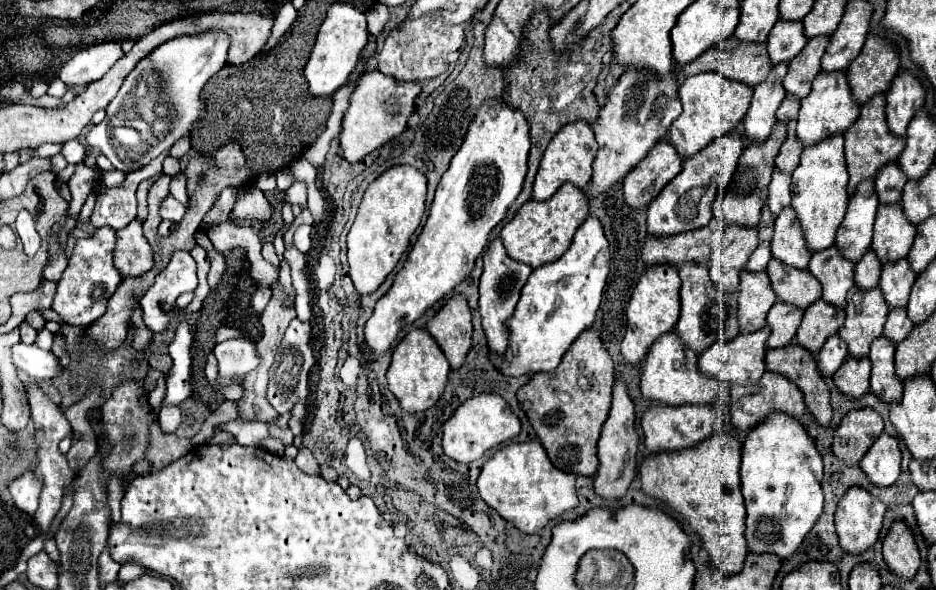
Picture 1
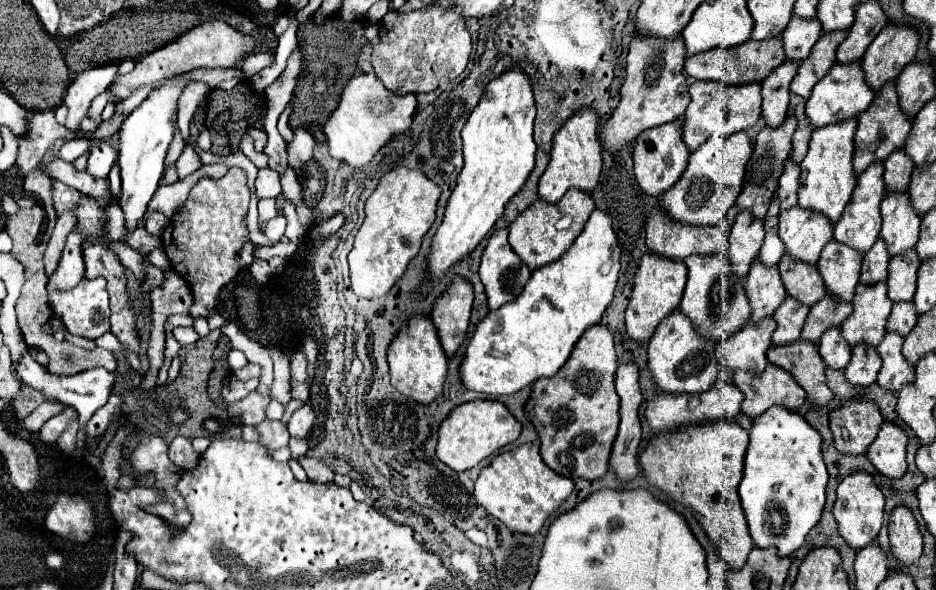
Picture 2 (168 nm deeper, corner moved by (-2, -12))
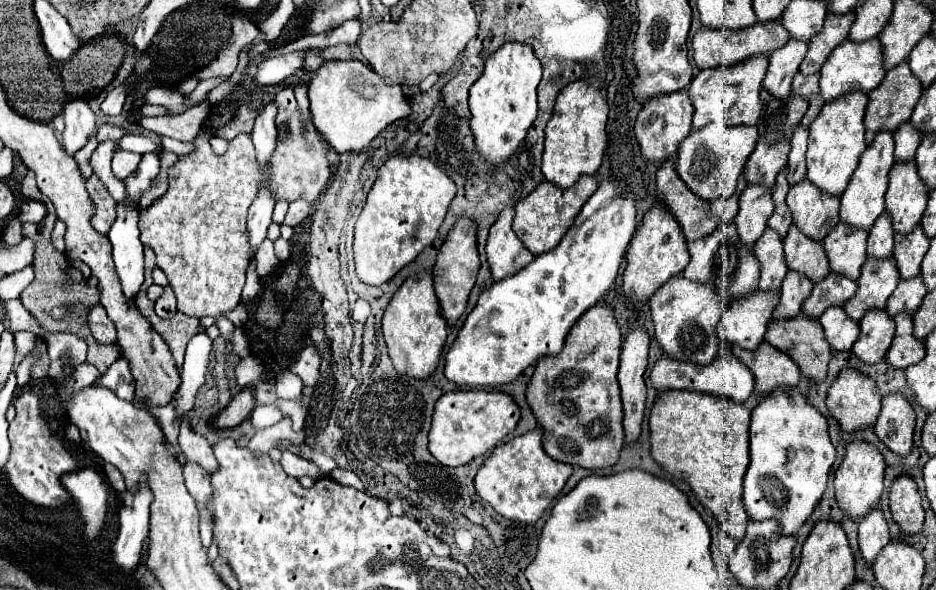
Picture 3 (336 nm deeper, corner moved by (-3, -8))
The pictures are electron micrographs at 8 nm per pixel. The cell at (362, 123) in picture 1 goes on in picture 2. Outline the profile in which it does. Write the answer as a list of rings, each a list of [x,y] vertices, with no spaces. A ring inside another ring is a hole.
[[[355,74],[349,84],[345,86],[337,110],[331,114],[327,124],[323,126],[323,132],[327,136],[329,154],[351,168],[361,168],[373,160],[373,156],[389,144],[395,136],[409,130],[415,114],[415,96],[395,96],[391,94],[379,78],[371,74]]]

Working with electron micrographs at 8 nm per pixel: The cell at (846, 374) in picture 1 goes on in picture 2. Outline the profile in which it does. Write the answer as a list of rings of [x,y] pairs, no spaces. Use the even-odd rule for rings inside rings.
[[[855,346],[851,362],[845,368],[845,378],[853,386],[871,386],[881,370],[881,358],[877,350],[867,350],[867,346]]]

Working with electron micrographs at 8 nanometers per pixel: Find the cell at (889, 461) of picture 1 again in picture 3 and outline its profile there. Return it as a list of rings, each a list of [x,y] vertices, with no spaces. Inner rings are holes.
[[[890,392],[882,396],[882,410],[876,420],[878,438],[898,456],[906,456],[912,448],[916,414],[912,404],[900,392]]]

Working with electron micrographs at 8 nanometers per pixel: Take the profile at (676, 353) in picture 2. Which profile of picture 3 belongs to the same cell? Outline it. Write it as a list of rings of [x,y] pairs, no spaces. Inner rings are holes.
[[[682,274],[672,276],[664,286],[660,286],[650,298],[650,308],[656,328],[656,340],[660,342],[664,354],[676,360],[688,360],[696,364],[712,362],[716,358],[720,342],[716,336],[716,324],[729,299],[728,292],[720,294],[716,286],[692,282]]]

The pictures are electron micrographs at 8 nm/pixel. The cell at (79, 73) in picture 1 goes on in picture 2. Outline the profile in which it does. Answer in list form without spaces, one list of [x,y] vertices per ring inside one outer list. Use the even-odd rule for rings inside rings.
[[[109,62],[103,66],[95,66],[91,70],[85,70],[75,76],[71,82],[63,102],[69,108],[67,114],[67,128],[69,130],[79,130],[79,122],[87,116],[87,108],[95,96],[105,92],[113,78],[117,76],[117,62]]]

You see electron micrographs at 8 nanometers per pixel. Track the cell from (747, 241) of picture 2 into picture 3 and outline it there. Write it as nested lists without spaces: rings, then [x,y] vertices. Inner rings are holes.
[[[750,184],[740,196],[740,212],[734,218],[738,234],[746,246],[754,246],[754,242],[766,230],[766,222],[774,212],[772,190],[764,184]]]

